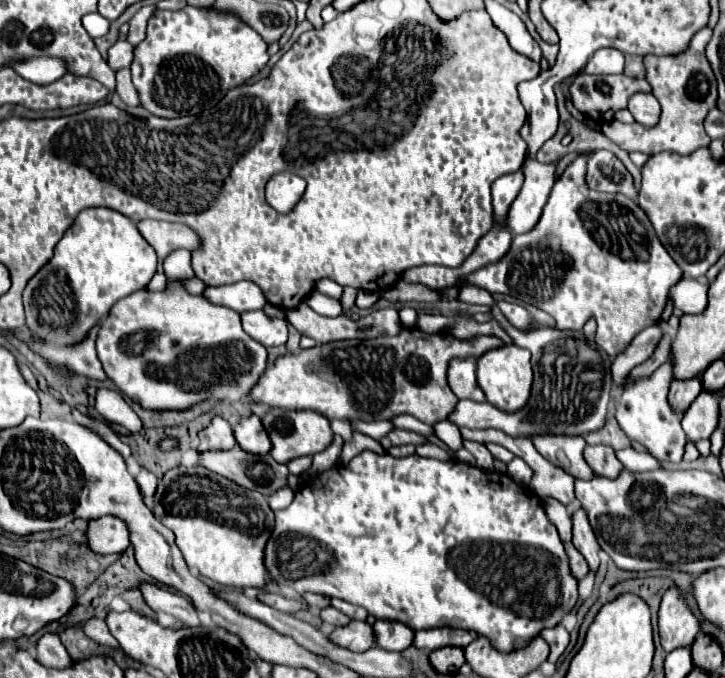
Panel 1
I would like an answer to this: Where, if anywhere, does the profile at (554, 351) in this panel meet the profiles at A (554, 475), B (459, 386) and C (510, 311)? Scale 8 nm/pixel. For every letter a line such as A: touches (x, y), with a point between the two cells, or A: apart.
A: touches (467, 427)
B: touches (472, 400)
C: touches (508, 319)

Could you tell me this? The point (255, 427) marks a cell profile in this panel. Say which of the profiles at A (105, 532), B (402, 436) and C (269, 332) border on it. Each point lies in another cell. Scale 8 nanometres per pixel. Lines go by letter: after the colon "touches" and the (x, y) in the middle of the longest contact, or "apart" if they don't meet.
A: apart
B: apart
C: apart

